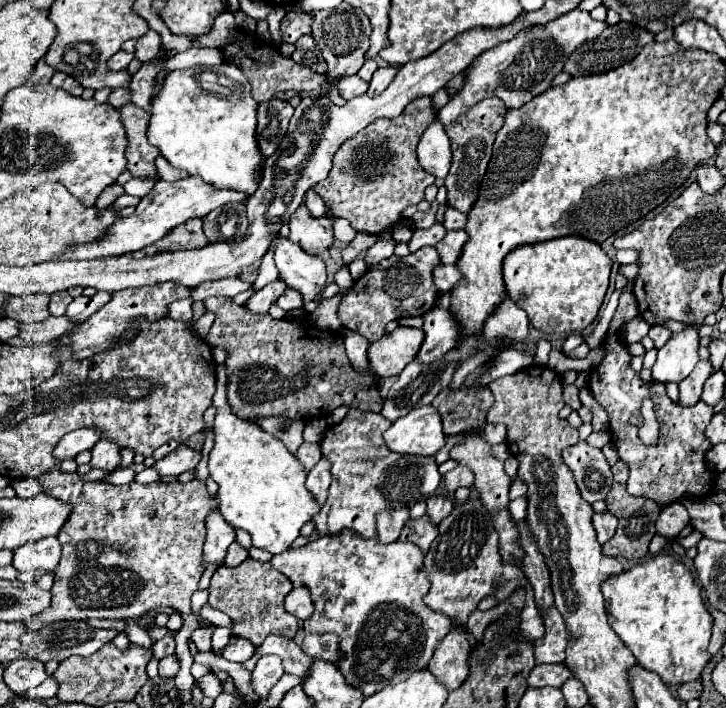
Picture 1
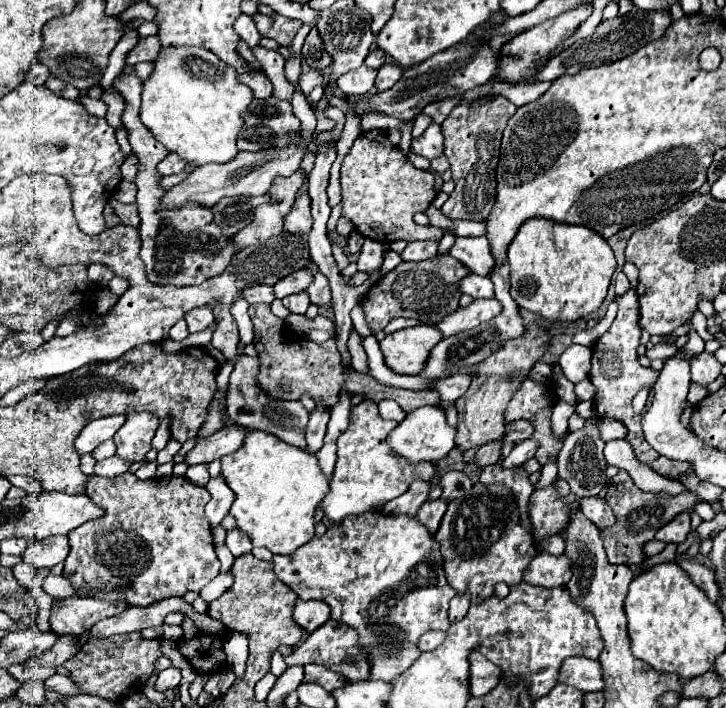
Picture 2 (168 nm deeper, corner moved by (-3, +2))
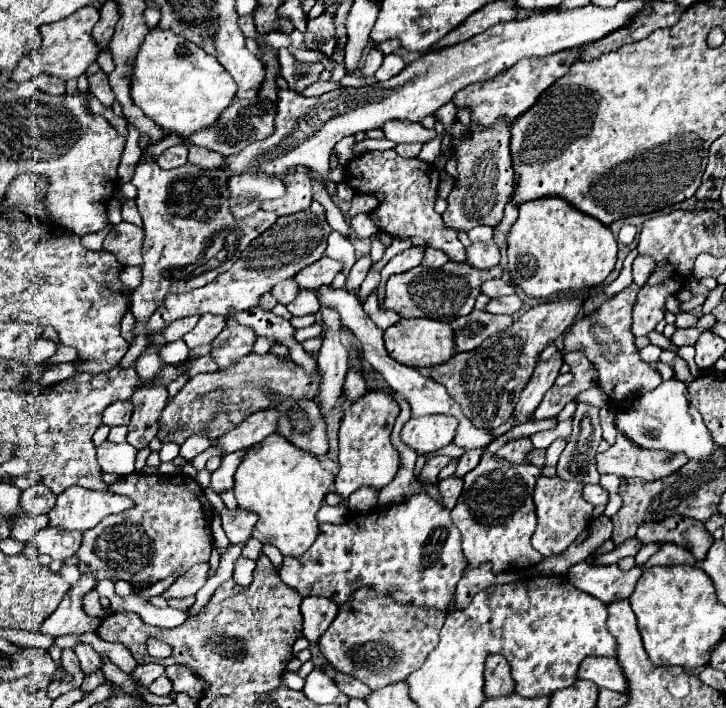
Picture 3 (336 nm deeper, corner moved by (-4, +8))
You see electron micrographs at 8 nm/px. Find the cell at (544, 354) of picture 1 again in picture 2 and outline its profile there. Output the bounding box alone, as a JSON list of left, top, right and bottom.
[419,261,525,380]

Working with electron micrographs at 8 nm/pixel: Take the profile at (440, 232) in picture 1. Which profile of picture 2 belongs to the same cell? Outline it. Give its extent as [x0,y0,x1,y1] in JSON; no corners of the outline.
[401,240,439,262]

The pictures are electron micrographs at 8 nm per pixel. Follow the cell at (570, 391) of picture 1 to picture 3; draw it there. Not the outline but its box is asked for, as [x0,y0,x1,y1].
[546,438,567,466]

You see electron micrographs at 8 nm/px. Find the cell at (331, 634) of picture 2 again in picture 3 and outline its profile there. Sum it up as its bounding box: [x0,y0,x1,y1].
[320,586,444,690]

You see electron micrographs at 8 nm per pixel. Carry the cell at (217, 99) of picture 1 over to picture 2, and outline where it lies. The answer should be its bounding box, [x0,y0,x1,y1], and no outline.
[141,48,253,166]

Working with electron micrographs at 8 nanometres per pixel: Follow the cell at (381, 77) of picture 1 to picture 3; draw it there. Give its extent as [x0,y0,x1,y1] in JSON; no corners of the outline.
[374,54,406,82]

